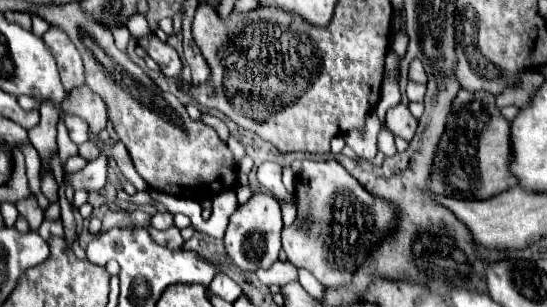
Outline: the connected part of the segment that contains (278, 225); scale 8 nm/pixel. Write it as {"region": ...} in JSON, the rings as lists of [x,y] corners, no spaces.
{"region":[[[256,192],[244,206],[238,206],[238,210],[230,216],[230,224],[224,234],[226,252],[242,270],[254,272],[258,268],[270,268],[278,260],[282,250],[282,228],[284,222],[278,200],[268,192]]]}

